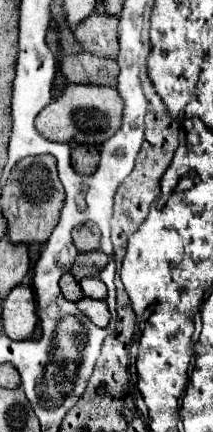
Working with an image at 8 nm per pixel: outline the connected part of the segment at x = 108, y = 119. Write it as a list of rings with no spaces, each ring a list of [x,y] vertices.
[[[67,85],[63,95],[51,101],[35,119],[35,129],[49,141],[55,143],[77,143],[77,145],[101,145],[121,125],[121,97],[115,87],[95,85]]]

